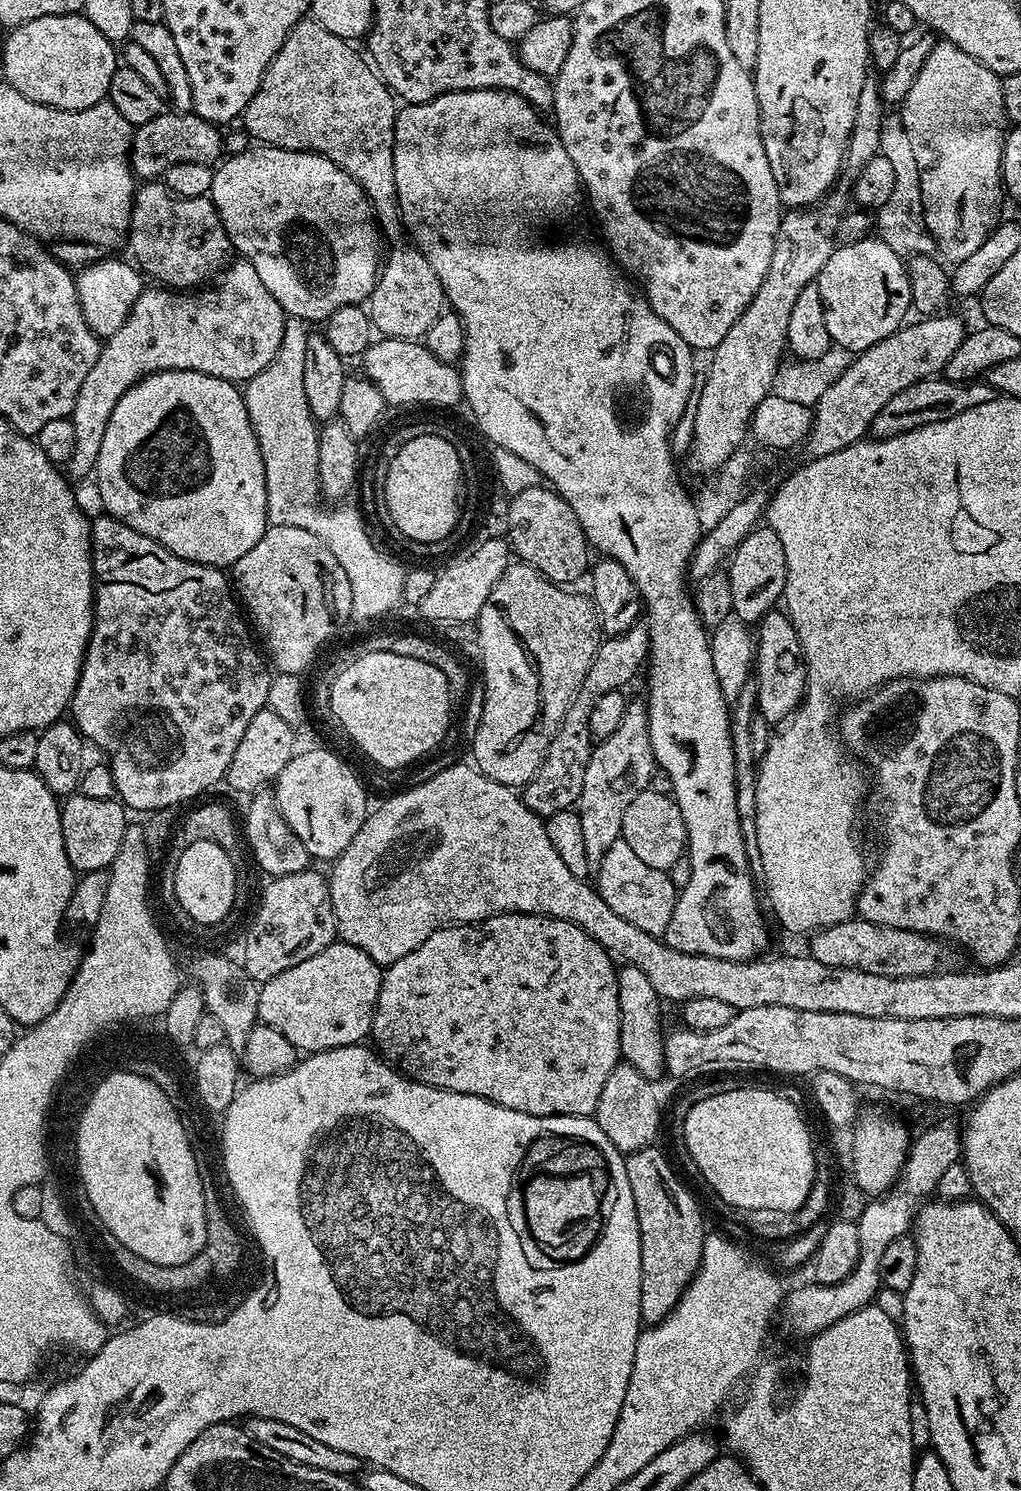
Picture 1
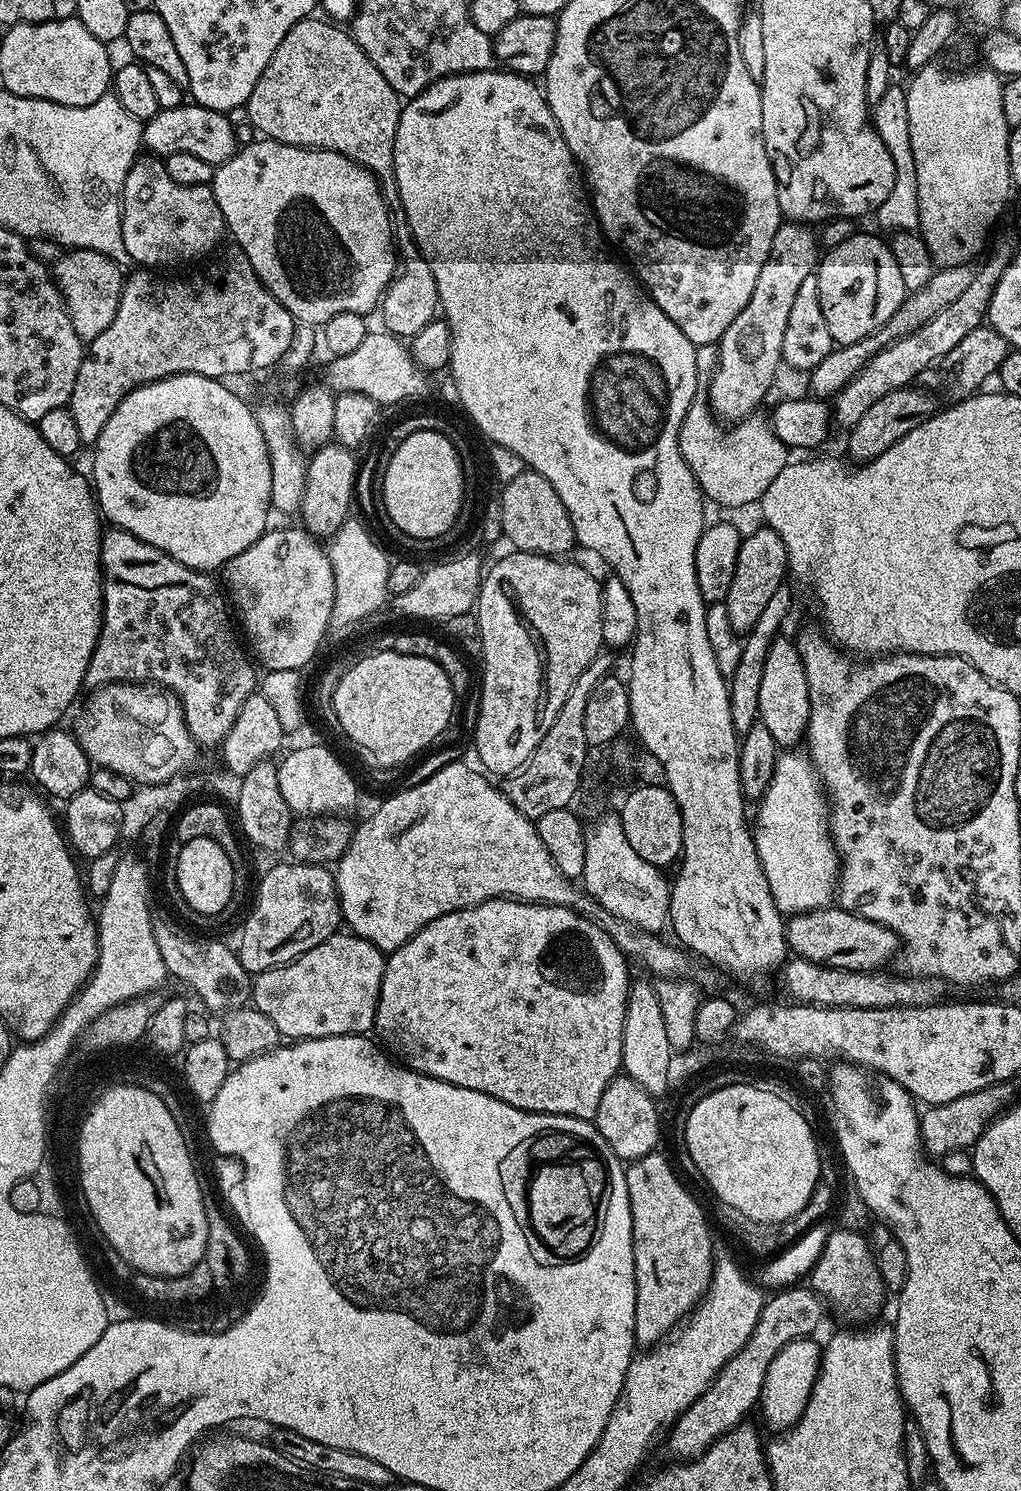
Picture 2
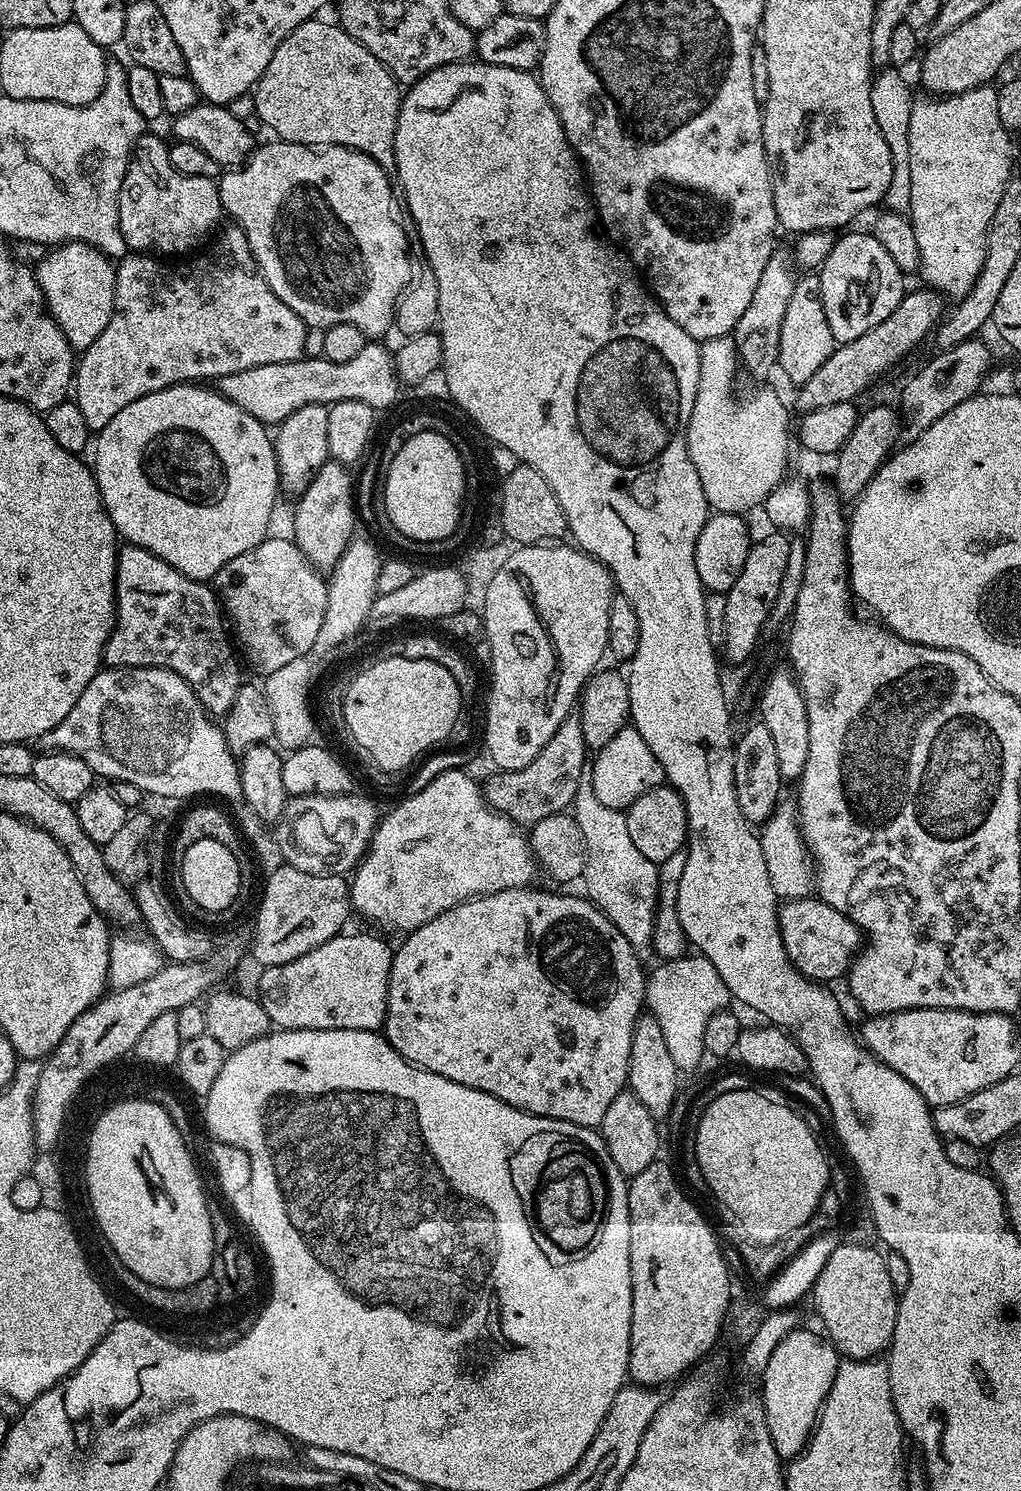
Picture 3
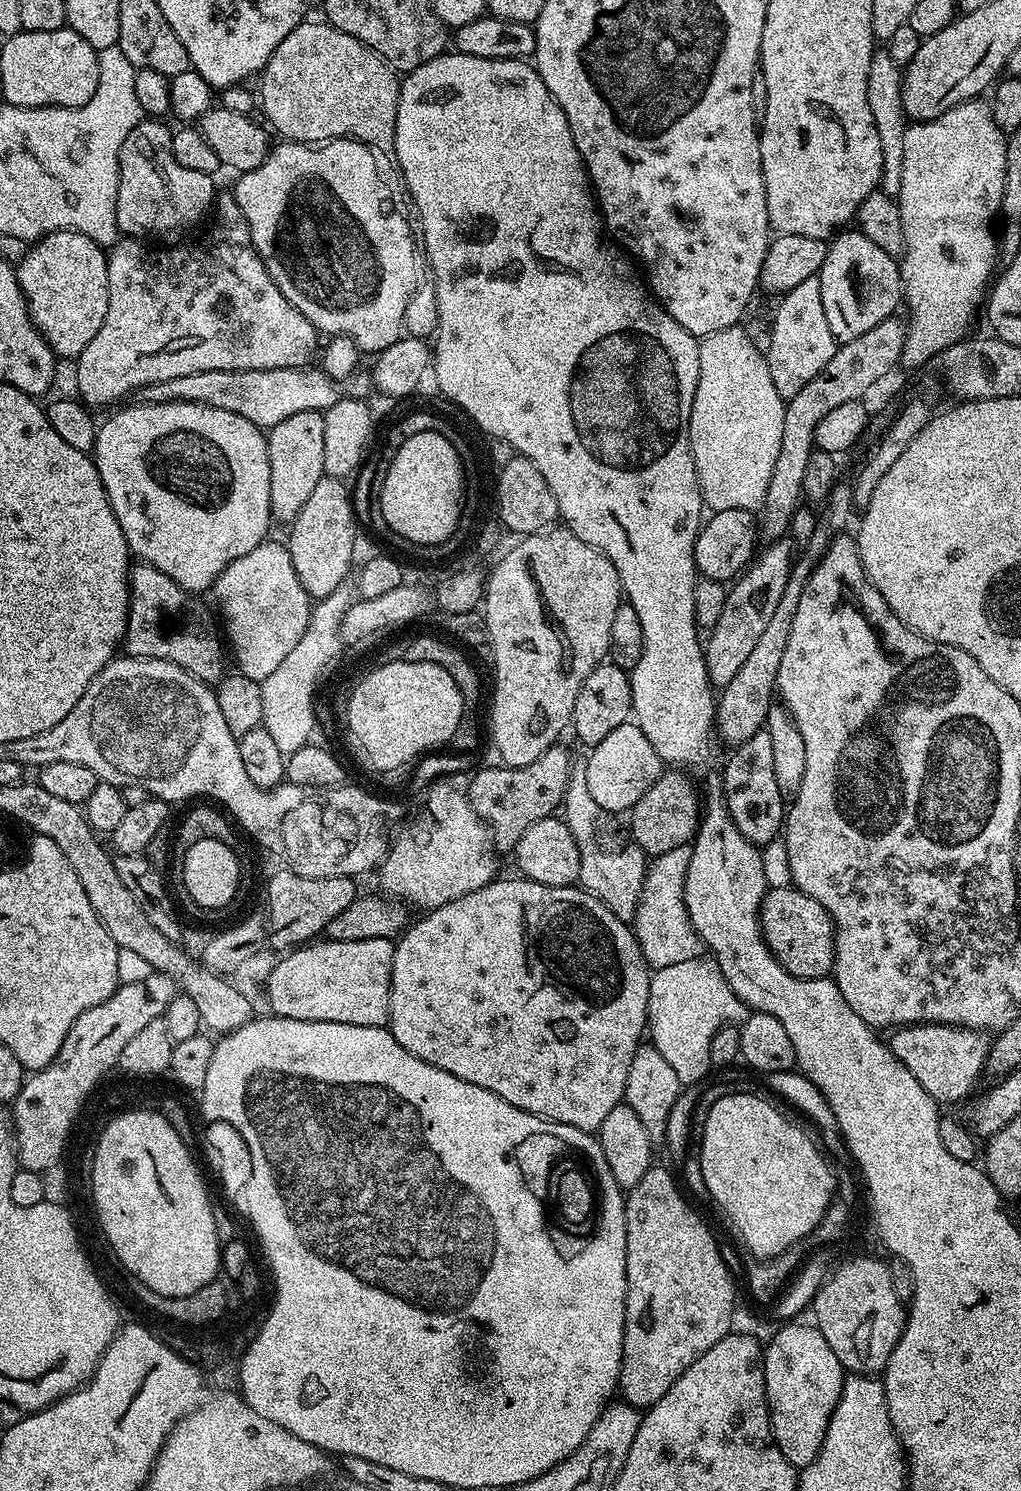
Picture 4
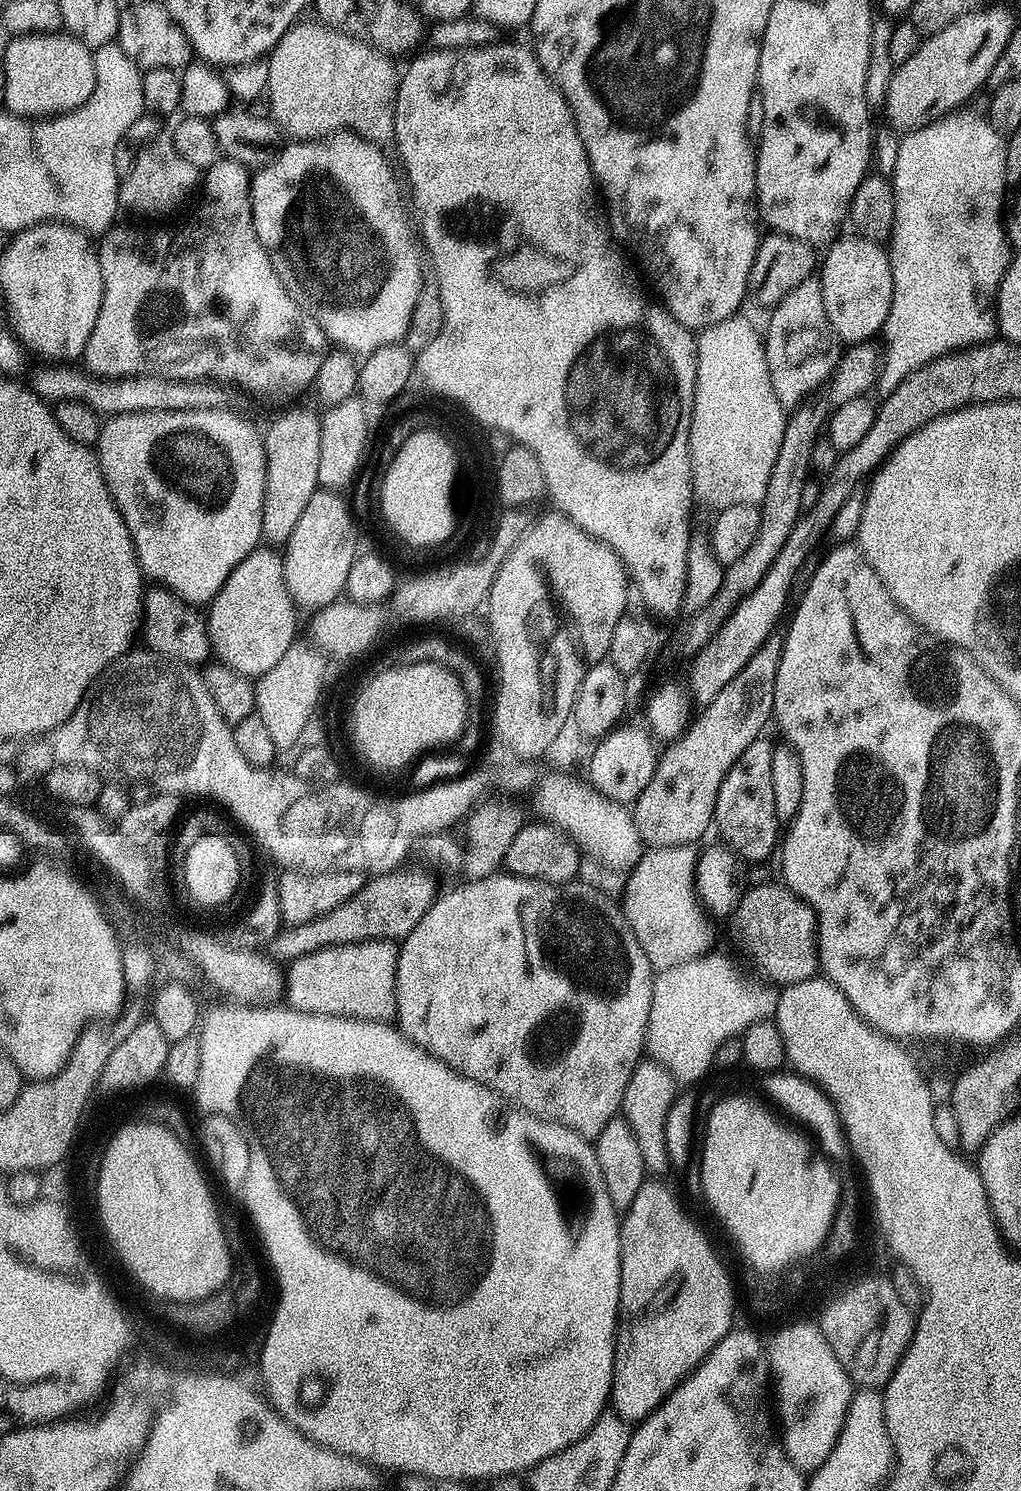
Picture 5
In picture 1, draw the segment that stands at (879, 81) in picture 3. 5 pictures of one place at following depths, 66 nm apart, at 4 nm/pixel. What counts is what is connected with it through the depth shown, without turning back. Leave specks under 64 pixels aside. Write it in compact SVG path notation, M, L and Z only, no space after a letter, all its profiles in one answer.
M885 115L882 122L882 134L880 135L879 155L890 162L890 167L894 169L894 190L890 193L890 198L882 202L880 208L874 212L874 232L879 240L886 242L890 250L894 250L902 258L915 256L917 254L928 254L933 251L934 241L928 232L928 227L924 221L924 207L922 206L922 174L918 170L918 162L914 158L914 149L910 142L910 137L906 135L906 126L900 121L899 115Z

